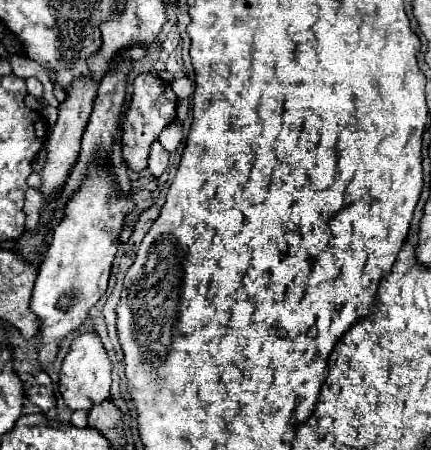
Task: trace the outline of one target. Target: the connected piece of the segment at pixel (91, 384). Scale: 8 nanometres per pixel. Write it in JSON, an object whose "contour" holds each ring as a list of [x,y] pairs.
{"contour":[[[84,332],[72,340],[60,370],[60,394],[70,410],[90,410],[110,396],[110,370],[112,360],[96,332]]]}

